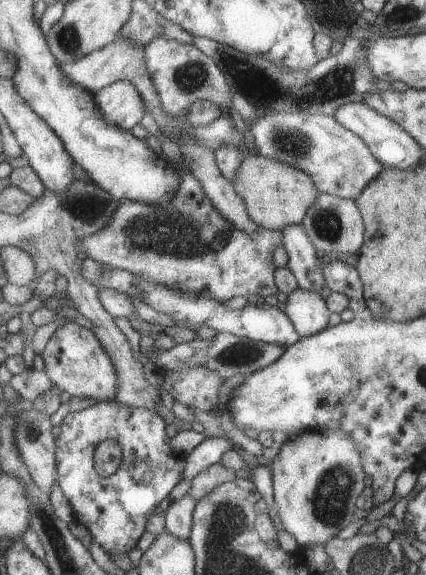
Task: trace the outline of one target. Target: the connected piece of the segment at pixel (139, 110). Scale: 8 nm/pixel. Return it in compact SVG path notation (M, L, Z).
M121 80L96 93L105 119L132 130L145 117L146 103L134 83Z

